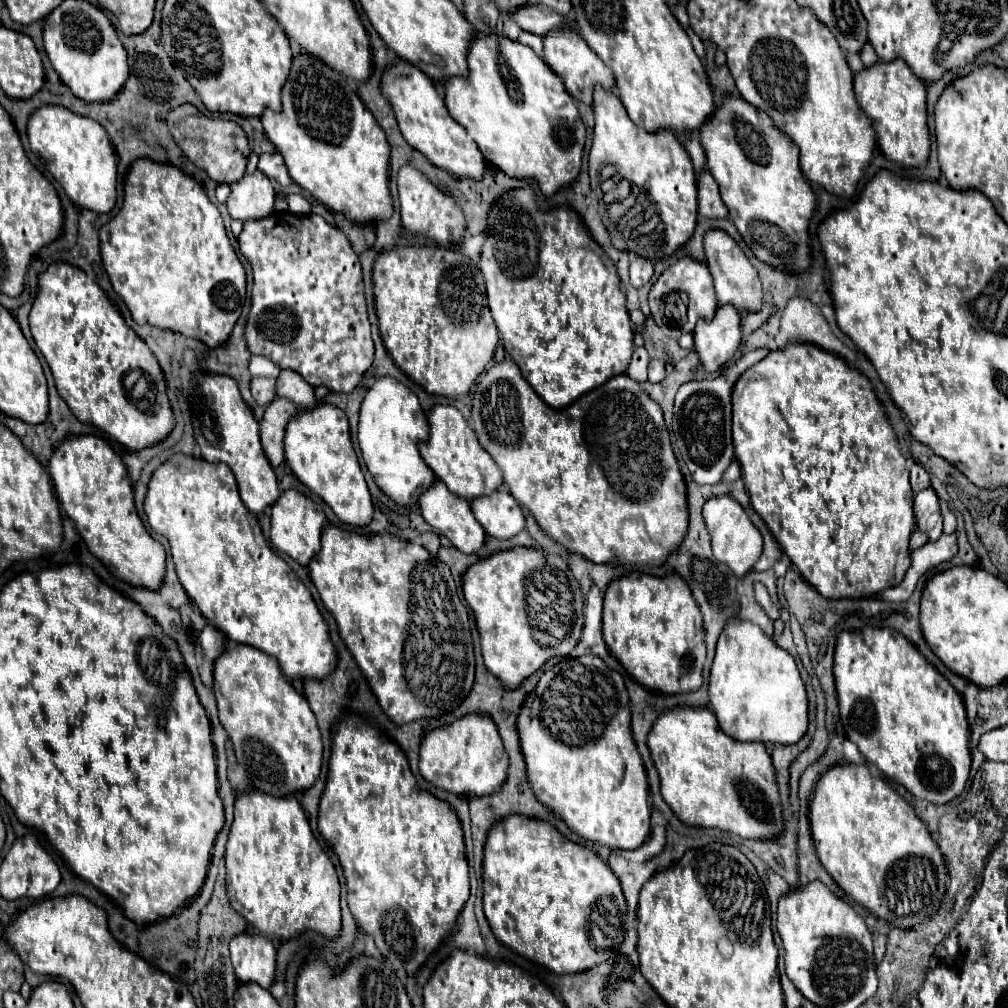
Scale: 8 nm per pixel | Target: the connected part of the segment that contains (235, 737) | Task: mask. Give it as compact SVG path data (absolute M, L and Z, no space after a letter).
M230 644L214 662L214 696L220 722L252 786L272 796L310 788L322 764L322 738L306 698L280 670L276 658L246 644Z

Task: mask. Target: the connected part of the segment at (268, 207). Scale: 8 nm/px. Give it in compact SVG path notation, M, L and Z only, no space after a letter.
M262 172L246 174L242 180L232 184L232 194L226 202L228 212L234 220L262 220L274 214L274 186Z

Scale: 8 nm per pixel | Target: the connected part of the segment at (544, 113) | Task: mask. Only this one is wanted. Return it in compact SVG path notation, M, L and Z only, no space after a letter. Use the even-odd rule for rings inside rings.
M494 32L486 36L474 36L468 46L468 76L450 76L444 80L444 102L450 116L462 124L470 138L478 144L486 162L504 170L508 176L534 178L546 196L570 184L578 176L586 126L578 114L574 98L566 92L560 76L556 76L556 72L544 64L544 60L536 56L530 46L524 46L506 36L496 36ZM504 74L516 76L514 80L518 82L522 100L512 98Z

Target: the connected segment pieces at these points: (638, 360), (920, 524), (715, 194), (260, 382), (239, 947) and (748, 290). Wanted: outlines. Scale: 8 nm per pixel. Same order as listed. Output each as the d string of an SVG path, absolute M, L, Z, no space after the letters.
M636 348L634 354L632 354L632 360L630 360L630 364L628 364L626 374L628 374L630 378L634 378L636 382L644 382L644 380L646 380L648 362L650 362L648 352L646 352L644 348Z
M932 488L916 494L914 512L918 532L924 532L928 536L928 542L938 540L938 536L942 534L942 516L938 508L938 496Z
M708 170L698 174L698 214L704 218L726 218L728 208L724 206L718 184Z
M252 378L250 390L252 390L254 400L256 400L258 404L262 404L262 406L268 406L268 404L274 400L274 396L276 396L274 384L276 384L276 380L268 380L268 378Z
M242 932L230 942L230 956L240 982L256 982L268 988L276 970L276 948L258 932Z
M712 230L704 234L704 252L708 260L710 274L714 276L714 288L718 304L734 304L738 310L758 310L762 306L762 286L756 268L748 262L736 240L722 230Z

